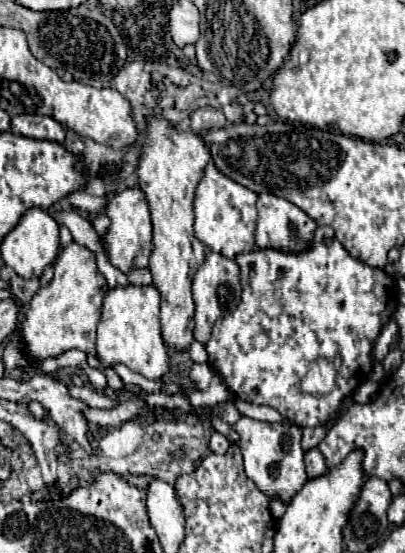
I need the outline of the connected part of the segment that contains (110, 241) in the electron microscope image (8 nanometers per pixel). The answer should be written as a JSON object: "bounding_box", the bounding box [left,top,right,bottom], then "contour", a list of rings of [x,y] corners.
{"bounding_box":[104,188,152,276],"contour":[[[128,188],[128,190],[116,192],[108,200],[106,216],[110,218],[110,226],[104,236],[108,262],[120,272],[124,272],[126,276],[134,268],[148,268],[148,258],[152,252],[152,224],[150,224],[150,212],[148,212],[148,204],[146,204],[142,190]]]}

